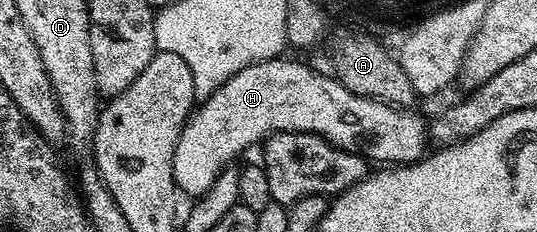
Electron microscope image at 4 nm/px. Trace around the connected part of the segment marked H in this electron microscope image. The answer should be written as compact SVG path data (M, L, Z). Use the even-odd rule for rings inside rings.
M274 59L271 61L256 61L251 67L243 67L237 74L231 75L229 79L218 87L214 93L202 100L200 104L192 111L192 116L186 122L179 137L178 149L174 153L174 179L178 190L182 194L190 193L190 198L196 199L215 183L218 175L223 172L226 166L236 162L236 157L240 155L244 149L249 149L253 144L264 142L272 133L318 133L325 137L326 140L332 141L334 144L341 145L342 148L348 149L351 153L360 153L362 157L370 162L381 161L377 163L392 163L394 166L407 165L415 161L420 161L426 156L425 141L427 142L427 121L424 121L417 113L409 113L408 108L397 108L391 105L384 105L382 101L376 101L370 97L360 97L358 93L347 91L344 86L333 81L325 81L326 77L317 77L317 73L311 72L311 67L305 65L302 61L287 61L284 59Z

